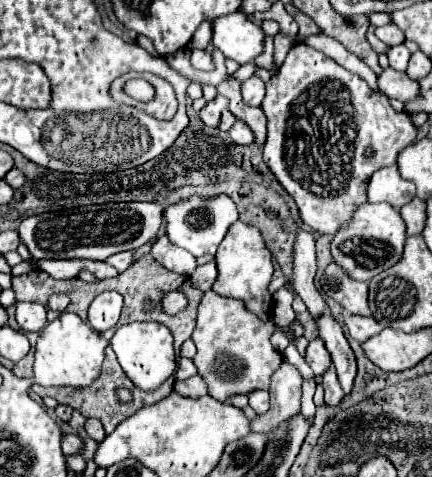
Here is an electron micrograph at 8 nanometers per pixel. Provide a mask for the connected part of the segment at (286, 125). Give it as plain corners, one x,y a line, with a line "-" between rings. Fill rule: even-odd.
303,42
292,46
282,68
266,84
262,110
268,118
264,162
296,200
304,224
320,234
336,234
340,226
352,218
354,210
366,202
370,176
384,166
396,164
398,154
416,138
416,126
408,112
396,112
388,98
370,90
358,74
348,72
332,58
-
366,150
372,150
370,158

